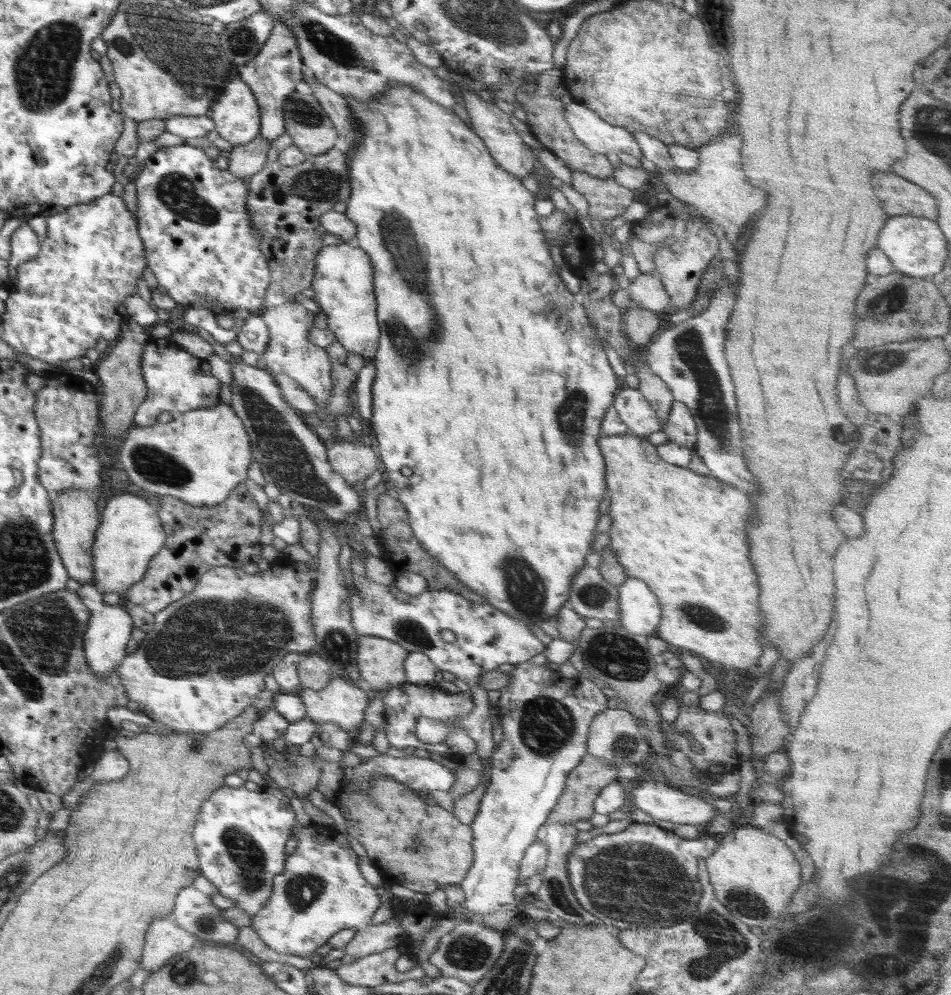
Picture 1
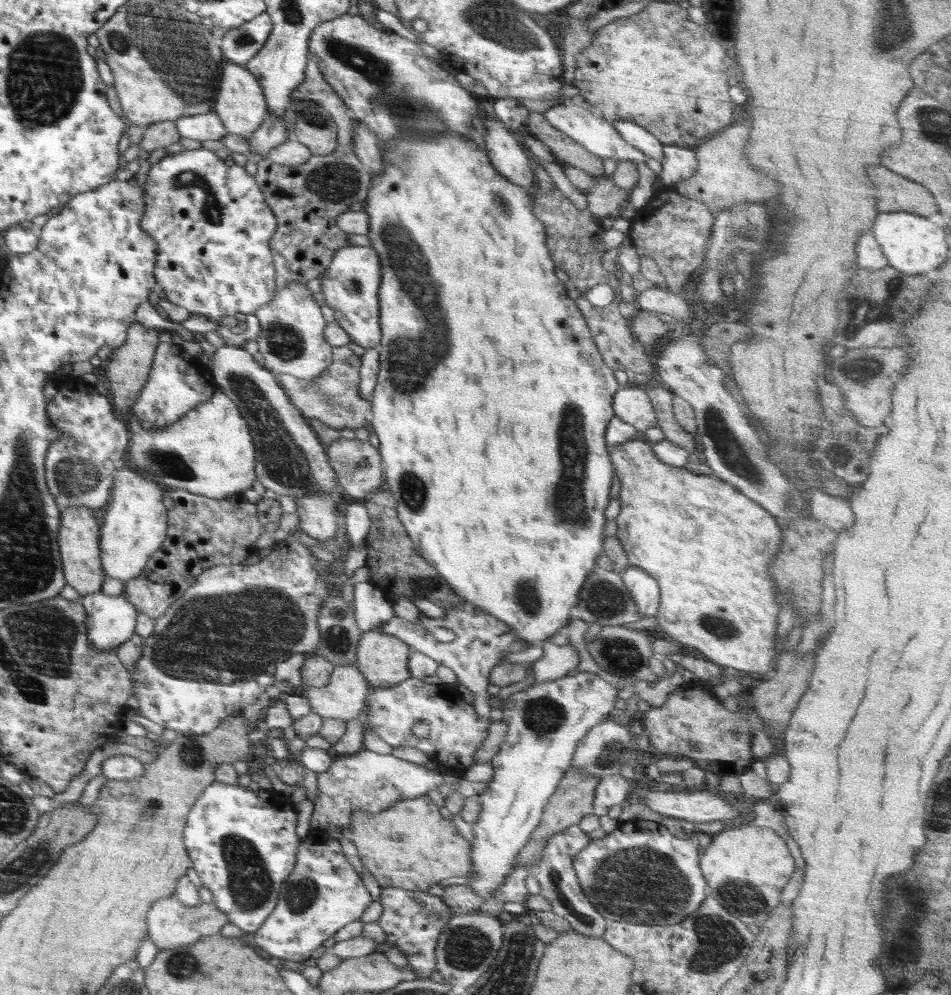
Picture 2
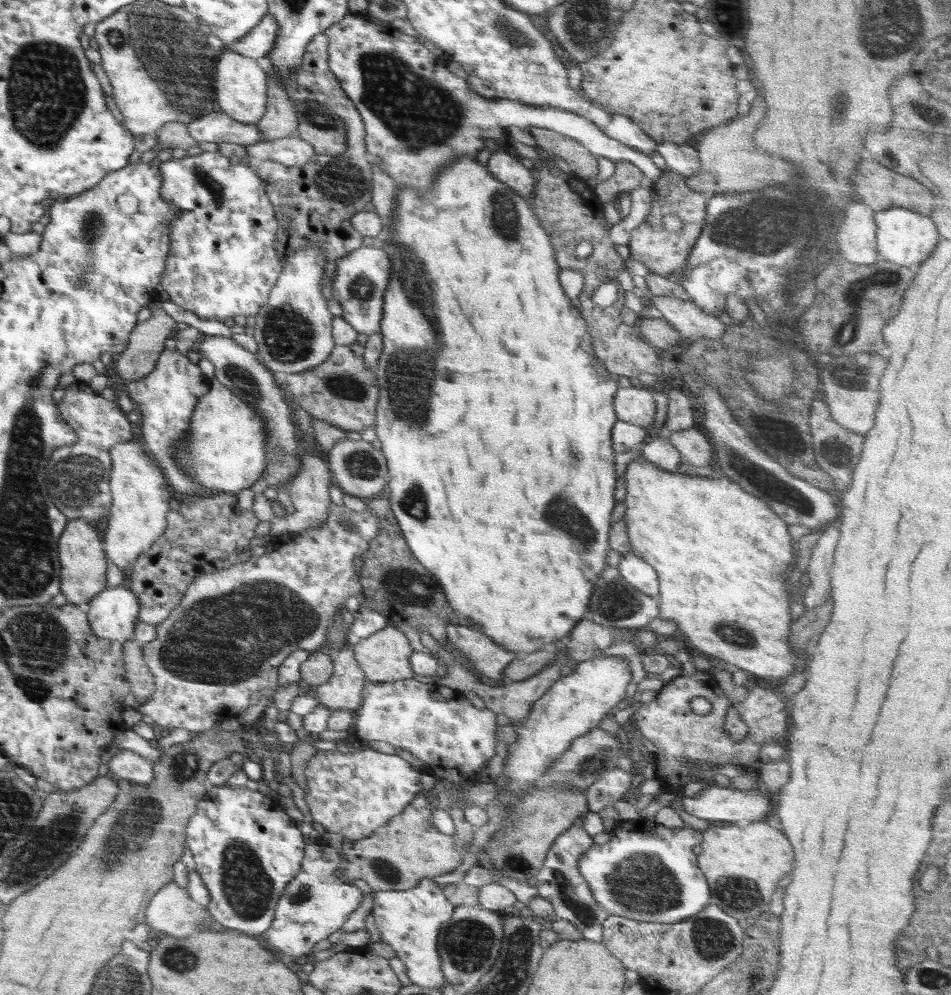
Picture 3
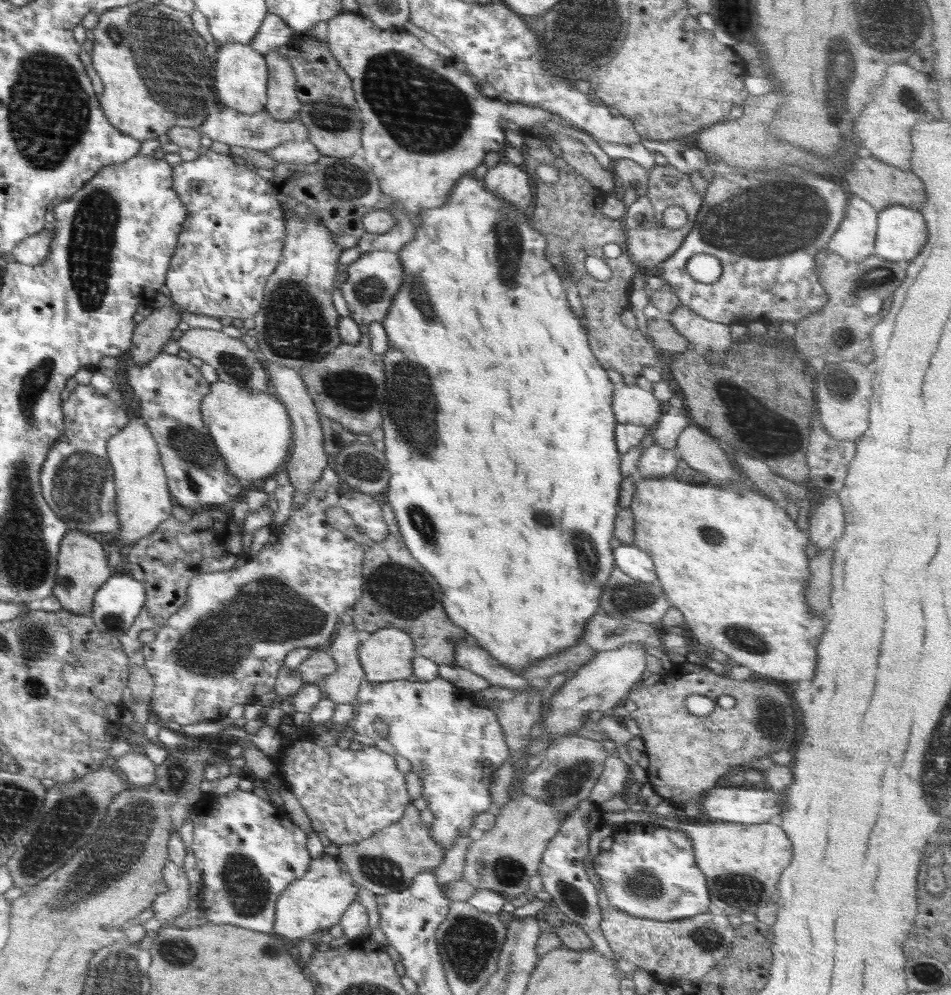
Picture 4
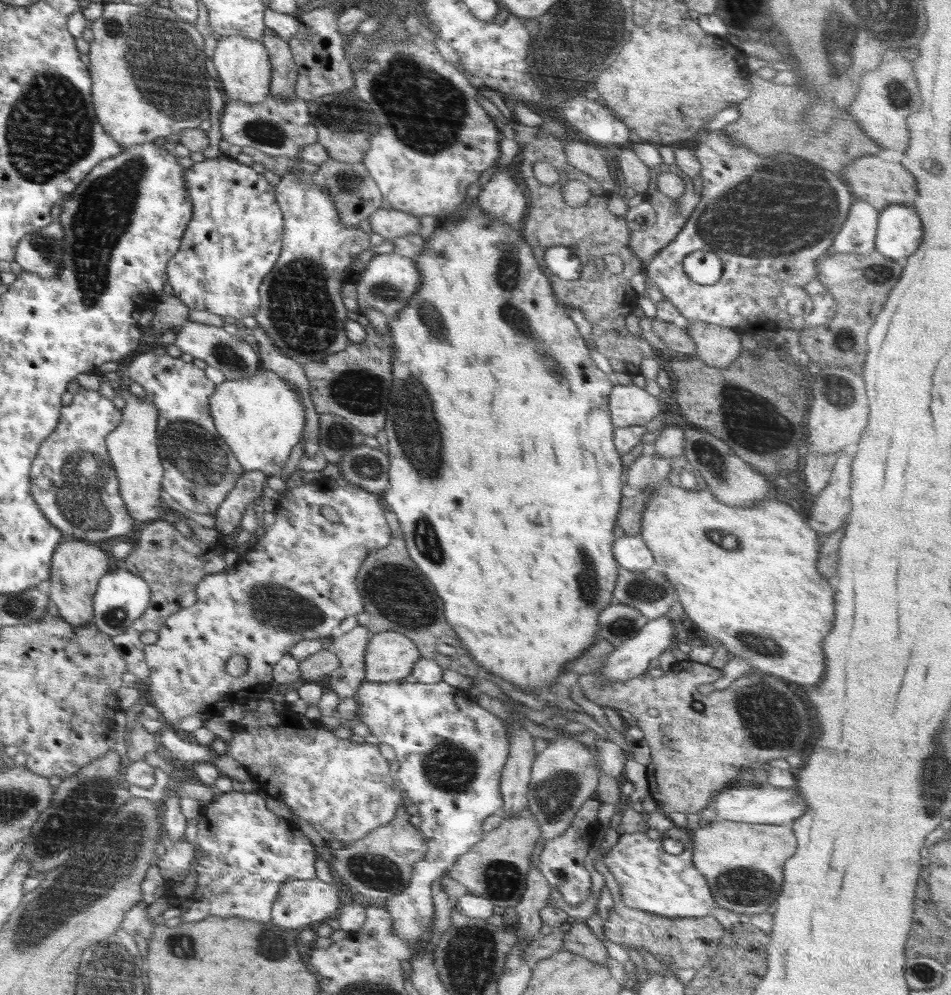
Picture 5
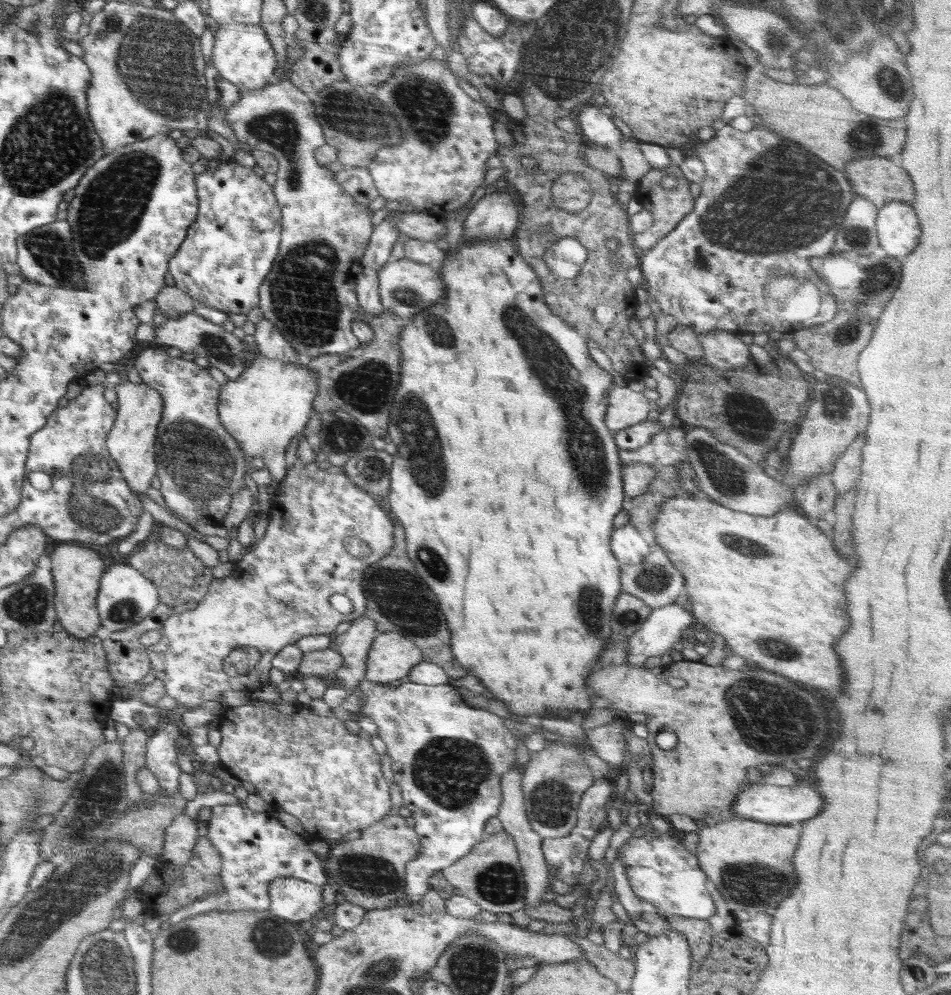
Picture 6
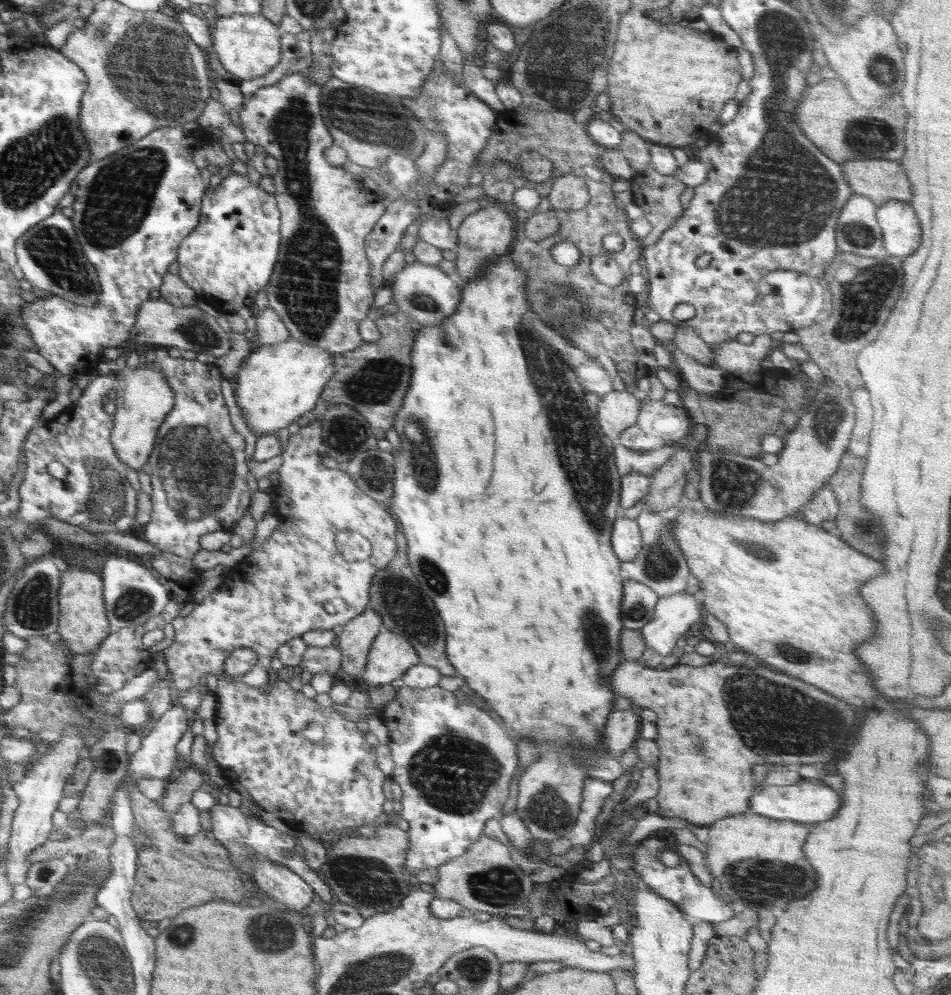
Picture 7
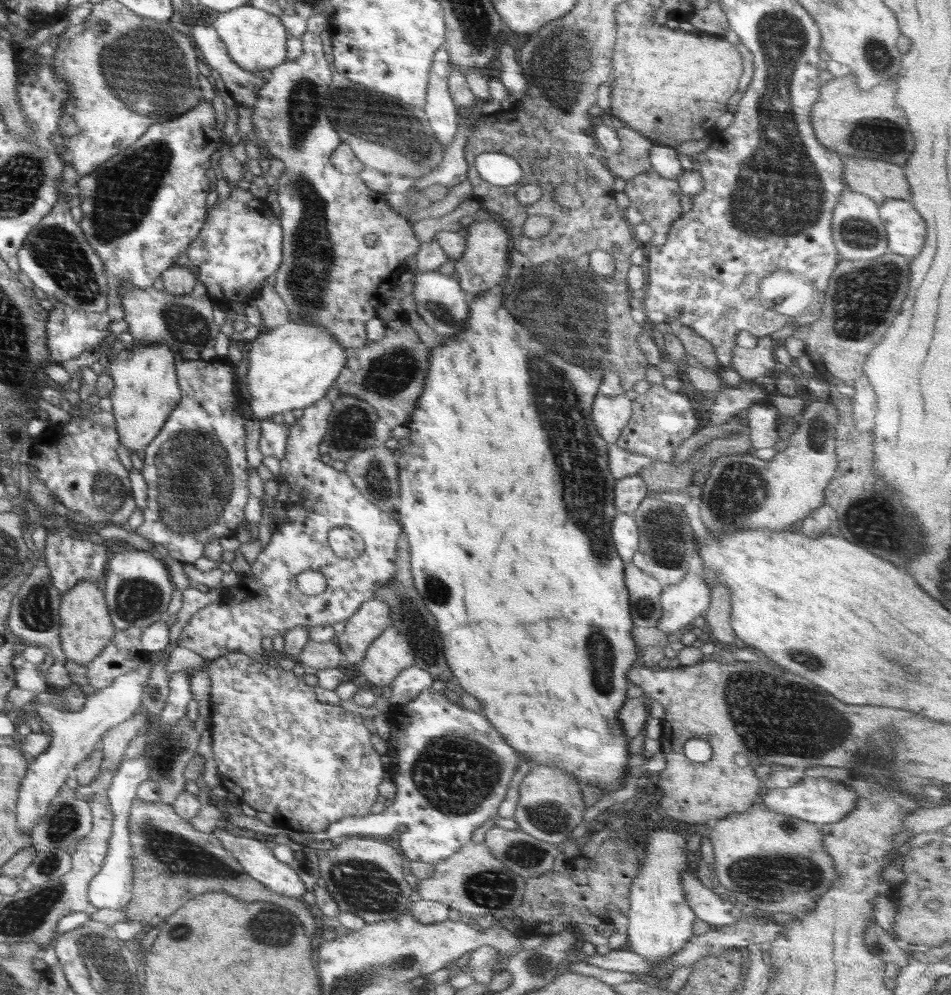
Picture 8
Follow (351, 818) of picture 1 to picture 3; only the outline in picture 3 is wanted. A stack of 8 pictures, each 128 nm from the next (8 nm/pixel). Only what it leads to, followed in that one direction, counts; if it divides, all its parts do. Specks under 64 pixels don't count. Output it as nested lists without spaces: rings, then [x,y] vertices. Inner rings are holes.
[[[418,793],[412,802],[398,816],[388,820],[384,826],[376,828],[370,836],[360,840],[343,840],[343,856],[334,847],[319,842],[306,844],[302,868],[288,884],[284,893],[278,899],[275,907],[275,918],[270,928],[257,936],[274,952],[281,952],[287,956],[301,957],[312,952],[313,947],[330,934],[336,932],[352,912],[362,903],[363,893],[351,883],[352,880],[364,881],[373,893],[410,890],[415,888],[420,880],[433,878],[450,873],[462,863],[463,855],[456,852],[454,840],[450,835],[438,831],[432,822],[432,806],[428,798]]]

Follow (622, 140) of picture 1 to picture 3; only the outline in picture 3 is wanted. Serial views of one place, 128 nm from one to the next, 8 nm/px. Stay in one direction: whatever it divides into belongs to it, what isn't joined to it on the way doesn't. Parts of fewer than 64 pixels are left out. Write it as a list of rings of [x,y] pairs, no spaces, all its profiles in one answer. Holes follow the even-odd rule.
[[[349,12],[342,20],[329,26],[324,32],[327,38],[327,52],[329,55],[329,69],[340,81],[340,87],[360,113],[365,126],[365,147],[370,156],[371,164],[376,164],[388,176],[397,182],[399,188],[412,188],[420,194],[428,192],[438,176],[438,172],[460,160],[462,156],[477,156],[486,146],[486,140],[495,140],[502,144],[507,140],[509,126],[519,126],[521,129],[529,127],[545,128],[559,132],[584,145],[593,155],[603,156],[614,163],[628,161],[635,164],[646,176],[646,182],[654,181],[662,175],[662,170],[656,167],[652,156],[630,148],[618,140],[608,138],[598,126],[588,118],[543,105],[524,104],[515,100],[490,100],[482,97],[468,85],[464,78],[448,72],[447,57],[440,56],[426,48],[416,37],[403,33],[401,30],[380,27],[366,16]]]

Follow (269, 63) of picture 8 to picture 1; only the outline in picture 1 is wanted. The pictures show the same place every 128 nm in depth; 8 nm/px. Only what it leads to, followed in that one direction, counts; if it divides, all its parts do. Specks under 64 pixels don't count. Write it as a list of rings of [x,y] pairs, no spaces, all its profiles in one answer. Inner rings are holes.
[[[237,71],[231,74],[223,93],[216,100],[218,102],[212,104],[209,114],[215,124],[214,130],[220,137],[236,146],[249,143],[258,136],[261,120],[260,107],[258,107],[252,89],[239,77]]]

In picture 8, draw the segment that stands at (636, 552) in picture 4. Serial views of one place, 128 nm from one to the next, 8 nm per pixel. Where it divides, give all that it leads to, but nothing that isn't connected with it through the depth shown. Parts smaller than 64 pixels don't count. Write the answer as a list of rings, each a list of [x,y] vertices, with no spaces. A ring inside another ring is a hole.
[[[618,512],[612,523],[612,541],[622,562],[632,563],[639,544],[639,529],[633,515]]]

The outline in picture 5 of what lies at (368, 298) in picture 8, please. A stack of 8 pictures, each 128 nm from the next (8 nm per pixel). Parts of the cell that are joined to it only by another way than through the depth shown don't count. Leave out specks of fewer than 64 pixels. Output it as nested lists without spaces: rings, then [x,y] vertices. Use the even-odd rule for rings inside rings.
[[[268,94],[261,103],[228,100],[220,118],[220,132],[222,140],[234,146],[253,146],[264,154],[273,157],[286,156],[294,162],[300,160],[300,150],[316,143],[317,138],[316,127],[310,122],[308,103],[296,94],[290,99],[280,99],[276,95]],[[294,164],[275,186],[276,203],[283,214],[282,250],[260,285],[261,303],[254,318],[284,355],[305,365],[320,362],[352,343],[344,331],[349,318],[342,303],[342,285],[354,279],[345,279],[344,272],[354,256],[374,241],[359,226],[344,225],[329,193],[314,183],[302,183],[302,172]]]

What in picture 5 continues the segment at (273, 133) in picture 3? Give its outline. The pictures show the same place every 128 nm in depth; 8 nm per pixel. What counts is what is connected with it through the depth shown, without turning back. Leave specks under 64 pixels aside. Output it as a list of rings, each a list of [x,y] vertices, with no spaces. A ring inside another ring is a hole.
[[[265,27],[260,41],[266,47],[272,69],[269,94],[290,99],[295,94],[298,74],[289,43],[268,27]]]

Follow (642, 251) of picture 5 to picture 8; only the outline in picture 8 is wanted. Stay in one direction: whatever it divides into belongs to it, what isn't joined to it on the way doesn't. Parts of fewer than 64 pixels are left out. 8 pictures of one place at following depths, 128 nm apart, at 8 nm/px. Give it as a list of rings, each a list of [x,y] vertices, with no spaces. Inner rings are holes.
[[[652,170],[627,180],[623,192],[630,199],[630,205],[636,207],[638,212],[644,215],[644,222],[654,231],[652,238],[646,245],[663,245],[668,238],[671,224],[684,213],[680,207],[682,193],[678,181],[664,178]]]

